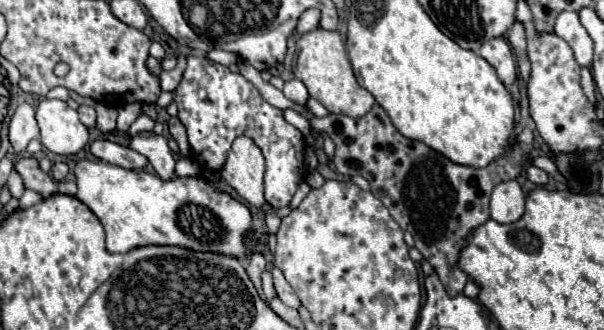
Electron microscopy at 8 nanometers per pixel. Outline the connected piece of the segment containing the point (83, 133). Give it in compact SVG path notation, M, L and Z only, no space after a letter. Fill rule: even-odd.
M41 100L37 106L41 144L53 154L77 154L89 144L89 130L63 100Z

